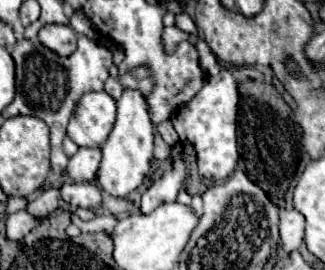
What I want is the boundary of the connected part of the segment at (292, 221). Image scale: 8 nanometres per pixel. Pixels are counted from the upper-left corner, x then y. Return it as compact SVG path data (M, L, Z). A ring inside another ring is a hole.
M296 209L280 211L280 245L286 253L298 249L304 241L304 215Z

